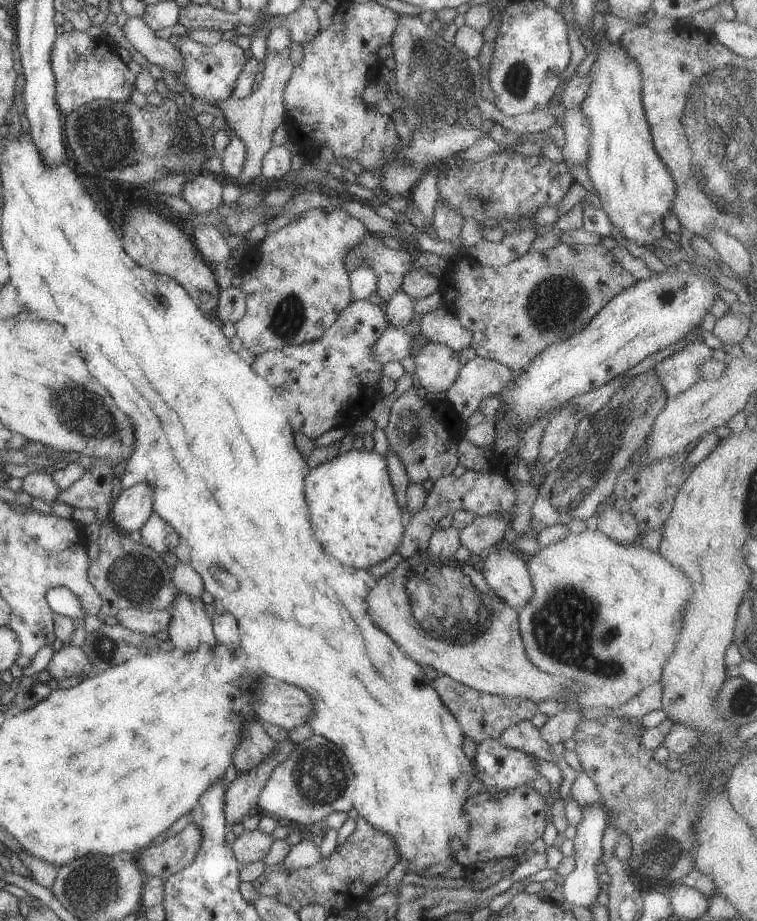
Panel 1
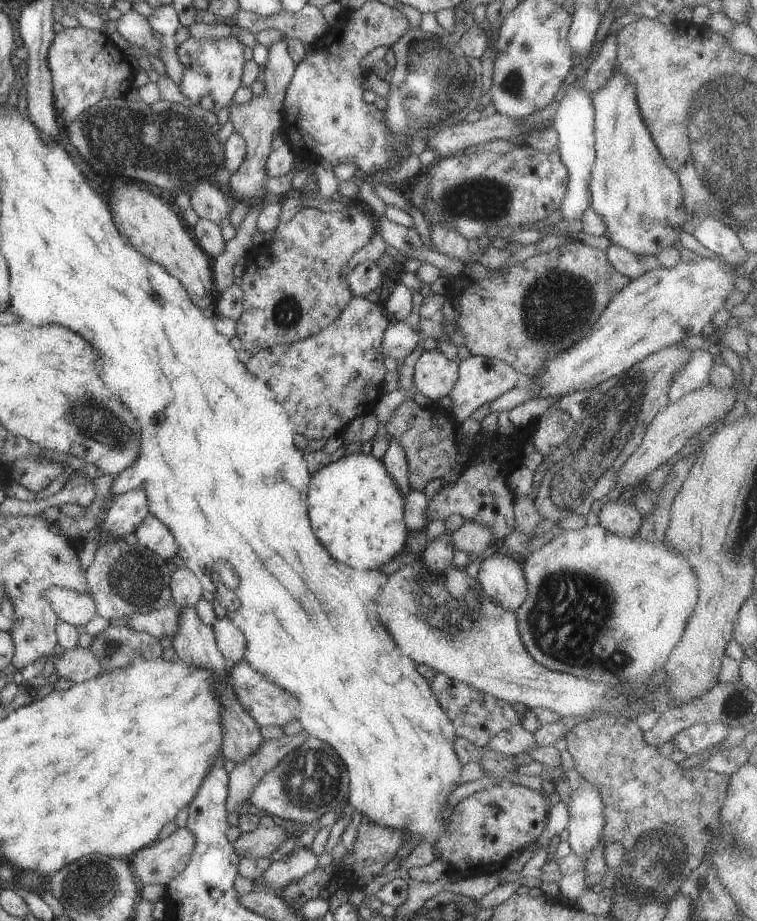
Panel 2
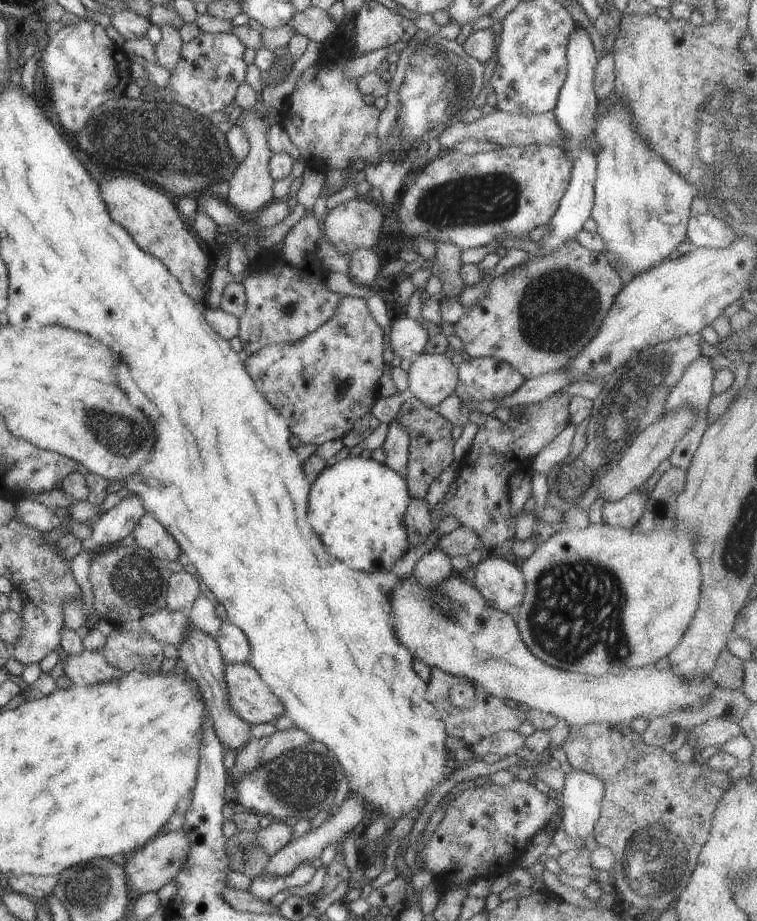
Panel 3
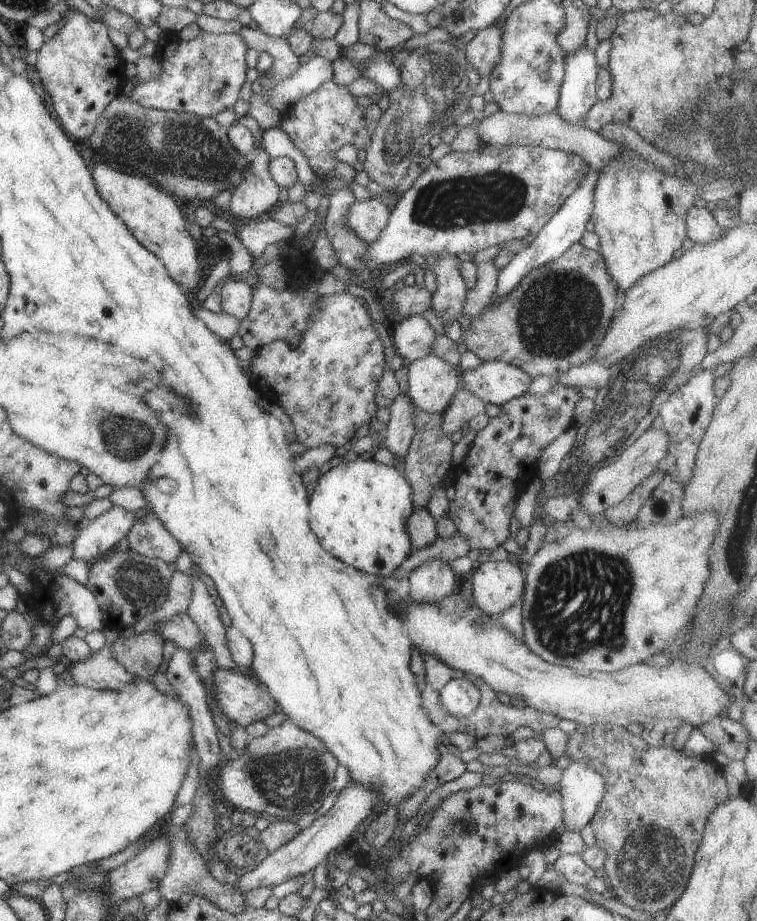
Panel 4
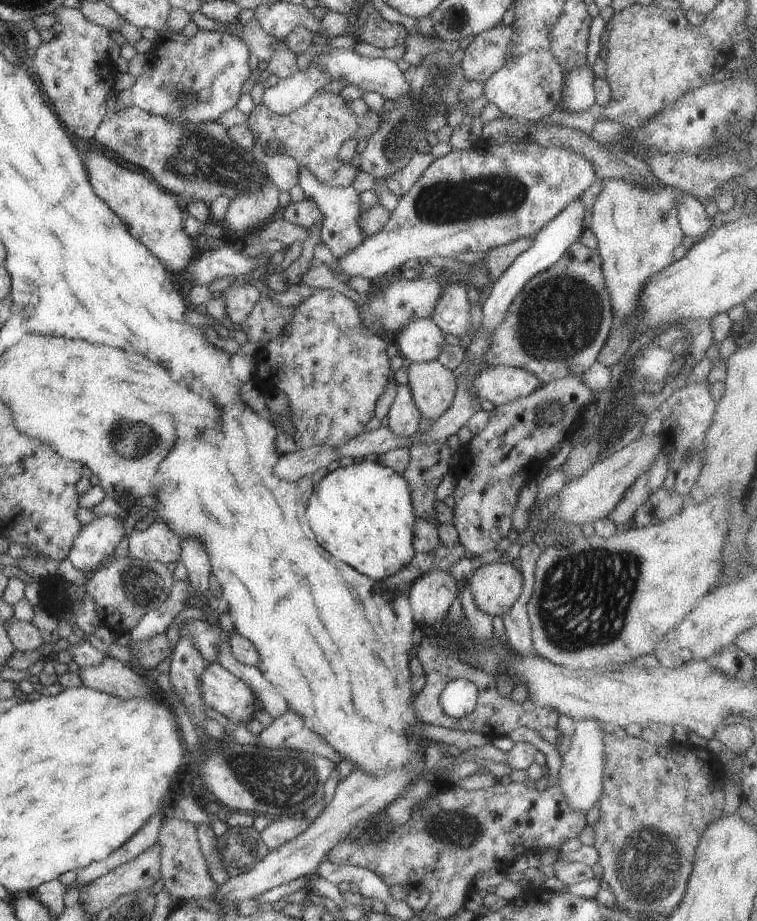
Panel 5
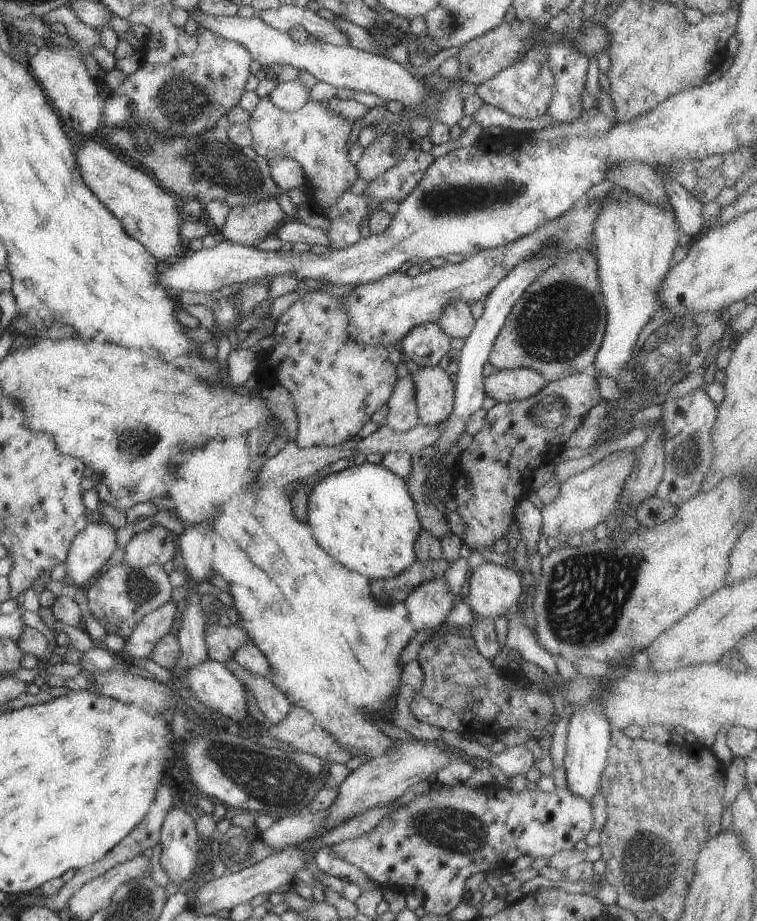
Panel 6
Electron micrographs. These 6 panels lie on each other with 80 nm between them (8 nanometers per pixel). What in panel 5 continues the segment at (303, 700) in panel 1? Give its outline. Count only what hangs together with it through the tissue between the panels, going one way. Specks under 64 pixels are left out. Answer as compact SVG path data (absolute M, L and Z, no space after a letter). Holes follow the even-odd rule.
M218 662L209 663L201 672L199 687L207 706L224 714L234 724L248 724L261 707L252 689Z

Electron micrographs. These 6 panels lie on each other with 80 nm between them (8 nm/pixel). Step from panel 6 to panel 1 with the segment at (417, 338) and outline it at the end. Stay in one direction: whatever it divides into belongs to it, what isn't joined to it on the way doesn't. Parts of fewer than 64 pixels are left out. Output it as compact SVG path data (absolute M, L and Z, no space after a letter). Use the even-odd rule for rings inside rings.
M388 326L383 335L373 344L374 358L382 364L390 361L400 361L411 354L411 340L413 334L409 330L401 331Z

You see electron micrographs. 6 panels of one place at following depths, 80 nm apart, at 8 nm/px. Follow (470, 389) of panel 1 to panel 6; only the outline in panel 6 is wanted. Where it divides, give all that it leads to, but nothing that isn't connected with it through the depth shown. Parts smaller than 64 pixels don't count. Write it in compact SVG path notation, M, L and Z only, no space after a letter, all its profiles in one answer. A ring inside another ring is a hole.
M528 367L497 369L483 379L486 396L491 396L498 403L524 400L547 384L539 372Z

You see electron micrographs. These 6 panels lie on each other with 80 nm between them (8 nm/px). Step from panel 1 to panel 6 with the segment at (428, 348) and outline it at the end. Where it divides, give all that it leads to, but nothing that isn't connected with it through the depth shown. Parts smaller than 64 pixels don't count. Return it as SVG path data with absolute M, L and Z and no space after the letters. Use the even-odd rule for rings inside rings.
M408 364L414 381L417 411L422 425L437 425L449 418L455 403L455 382L438 364L421 367Z

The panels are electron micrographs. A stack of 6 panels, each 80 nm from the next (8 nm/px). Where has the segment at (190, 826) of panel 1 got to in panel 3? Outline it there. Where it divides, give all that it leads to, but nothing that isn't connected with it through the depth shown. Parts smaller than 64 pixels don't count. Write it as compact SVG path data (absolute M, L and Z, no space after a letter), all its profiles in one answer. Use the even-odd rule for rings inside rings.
M181 827L168 834L161 832L151 841L148 841L143 847L136 849L126 860L124 864L127 885L129 892L135 897L140 893L148 891L157 891L167 882L174 880L180 872L189 853L190 842L187 837L187 831Z

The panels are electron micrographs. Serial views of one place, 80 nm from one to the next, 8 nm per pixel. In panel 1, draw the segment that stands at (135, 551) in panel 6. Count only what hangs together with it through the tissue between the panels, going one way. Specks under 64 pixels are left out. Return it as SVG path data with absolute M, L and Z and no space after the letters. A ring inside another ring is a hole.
M154 512L140 529L141 542L160 554L168 550L176 550L181 542L180 535L174 527Z

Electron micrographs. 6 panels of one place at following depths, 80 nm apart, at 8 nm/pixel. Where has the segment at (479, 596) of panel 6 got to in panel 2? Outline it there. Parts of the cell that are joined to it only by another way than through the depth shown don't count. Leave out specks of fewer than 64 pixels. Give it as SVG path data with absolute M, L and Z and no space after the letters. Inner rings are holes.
M490 551L481 563L476 579L480 580L484 592L502 608L516 612L527 599L528 589L523 568L513 557L510 557L510 553L501 554Z

